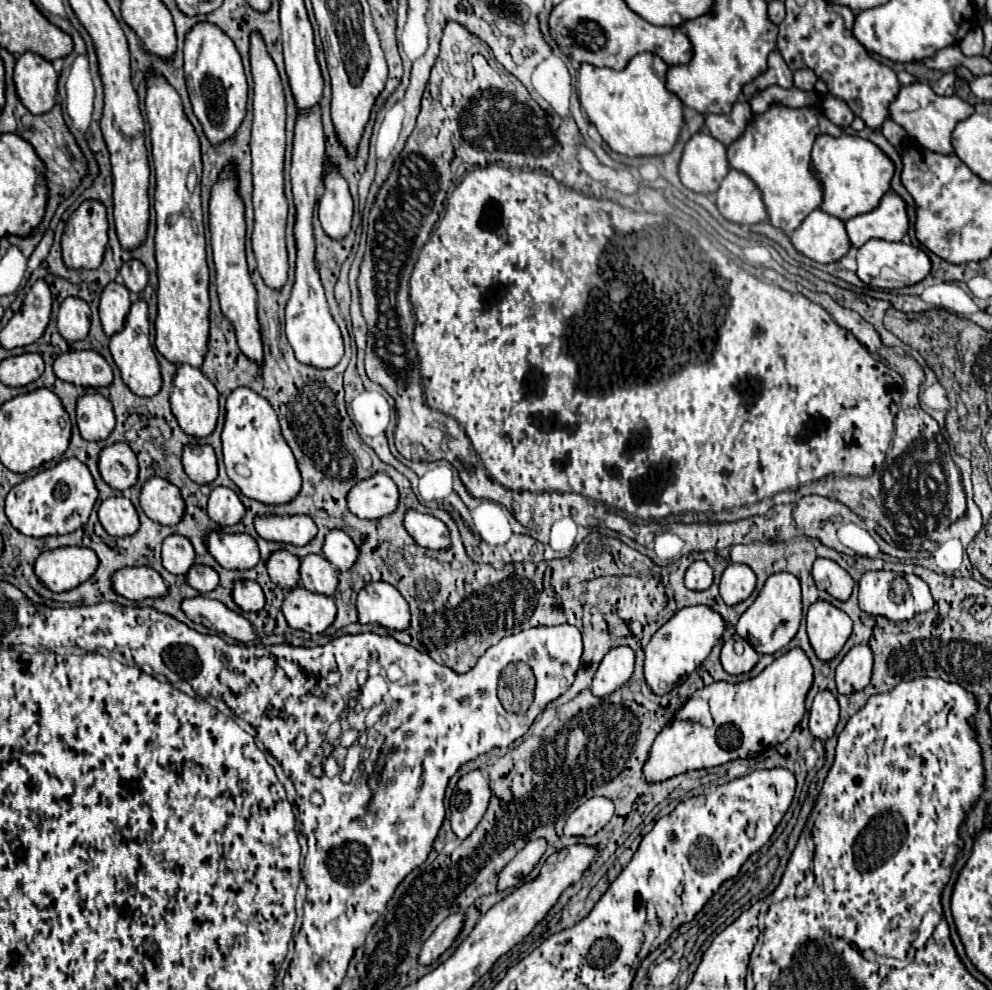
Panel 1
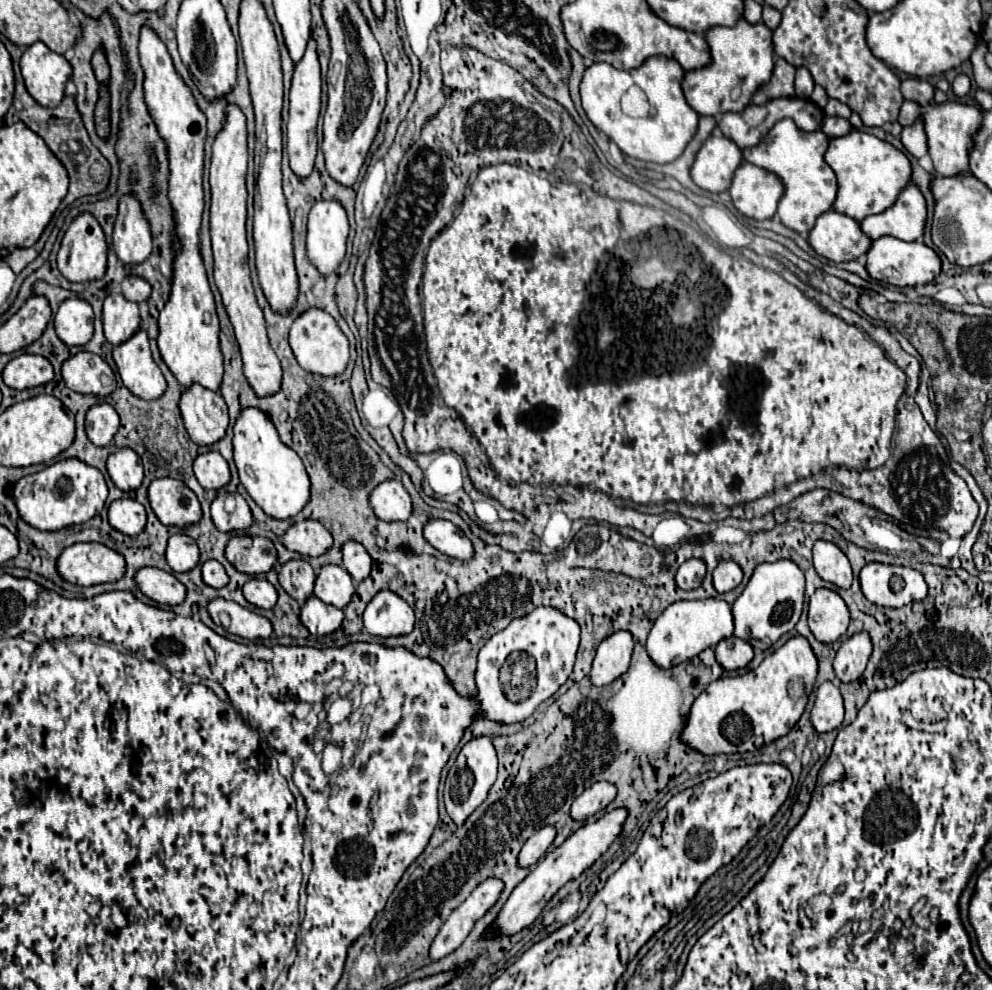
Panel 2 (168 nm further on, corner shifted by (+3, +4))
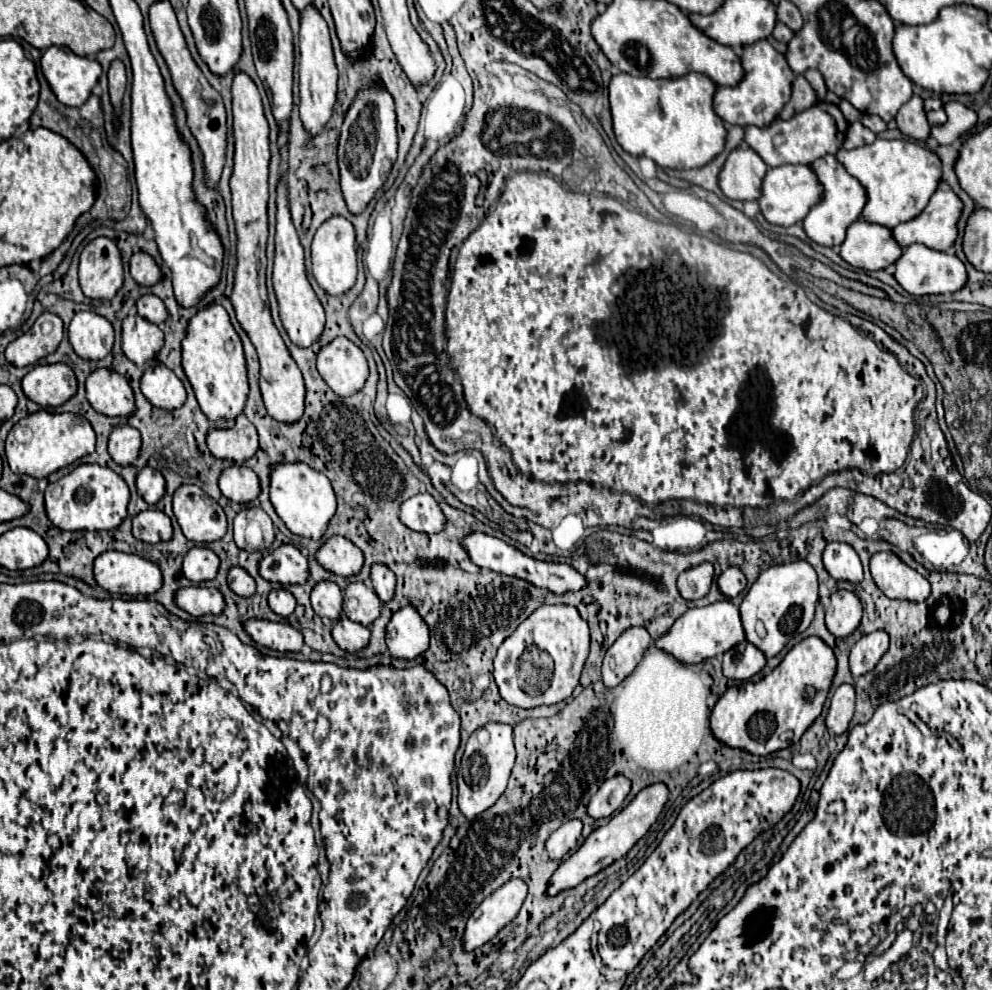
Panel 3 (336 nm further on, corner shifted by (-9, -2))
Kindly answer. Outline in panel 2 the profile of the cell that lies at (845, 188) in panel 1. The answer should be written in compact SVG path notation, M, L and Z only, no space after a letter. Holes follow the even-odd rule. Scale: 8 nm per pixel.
M855 129L829 141L829 147L825 151L825 163L835 171L839 187L833 211L845 213L847 217L853 217L857 221L891 207L897 199L897 193L911 181L909 159L899 149L877 139L875 135Z

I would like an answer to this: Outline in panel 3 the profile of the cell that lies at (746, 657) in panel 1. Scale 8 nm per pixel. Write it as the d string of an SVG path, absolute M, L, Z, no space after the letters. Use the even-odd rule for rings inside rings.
M749 641L739 643L723 655L723 675L727 679L749 679L765 667L765 655Z

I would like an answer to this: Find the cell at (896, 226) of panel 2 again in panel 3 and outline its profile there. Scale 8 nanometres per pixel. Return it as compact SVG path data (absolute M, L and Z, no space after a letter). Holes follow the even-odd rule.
M941 187L941 189L935 191L929 205L925 207L925 211L919 217L915 217L915 219L911 219L907 223L901 223L901 225L897 225L893 229L893 237L897 239L897 243L903 249L913 245L913 243L923 243L923 245L927 245L927 247L931 247L935 251L947 251L947 249L953 247L953 243L955 243L955 239L959 235L957 221L961 217L961 211L963 211L963 201L955 195L955 191L949 189L949 187Z

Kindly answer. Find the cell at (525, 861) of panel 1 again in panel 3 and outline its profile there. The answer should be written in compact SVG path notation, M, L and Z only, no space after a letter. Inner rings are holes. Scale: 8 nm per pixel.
M571 819L569 823L563 823L557 831L551 833L547 839L547 853L551 859L561 859L565 853L577 847L577 841L581 837L583 823L579 819Z

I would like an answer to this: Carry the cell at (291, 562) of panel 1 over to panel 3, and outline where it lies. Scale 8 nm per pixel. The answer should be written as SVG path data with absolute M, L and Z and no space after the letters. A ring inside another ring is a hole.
M321 581L311 593L313 611L329 621L337 621L343 615L343 591L333 581Z

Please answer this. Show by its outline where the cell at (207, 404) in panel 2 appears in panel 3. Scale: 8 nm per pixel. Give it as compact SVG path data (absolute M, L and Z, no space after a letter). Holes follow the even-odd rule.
M239 415L233 429L211 429L207 435L209 451L217 459L227 459L235 463L243 463L251 459L259 449L257 429L245 415Z

